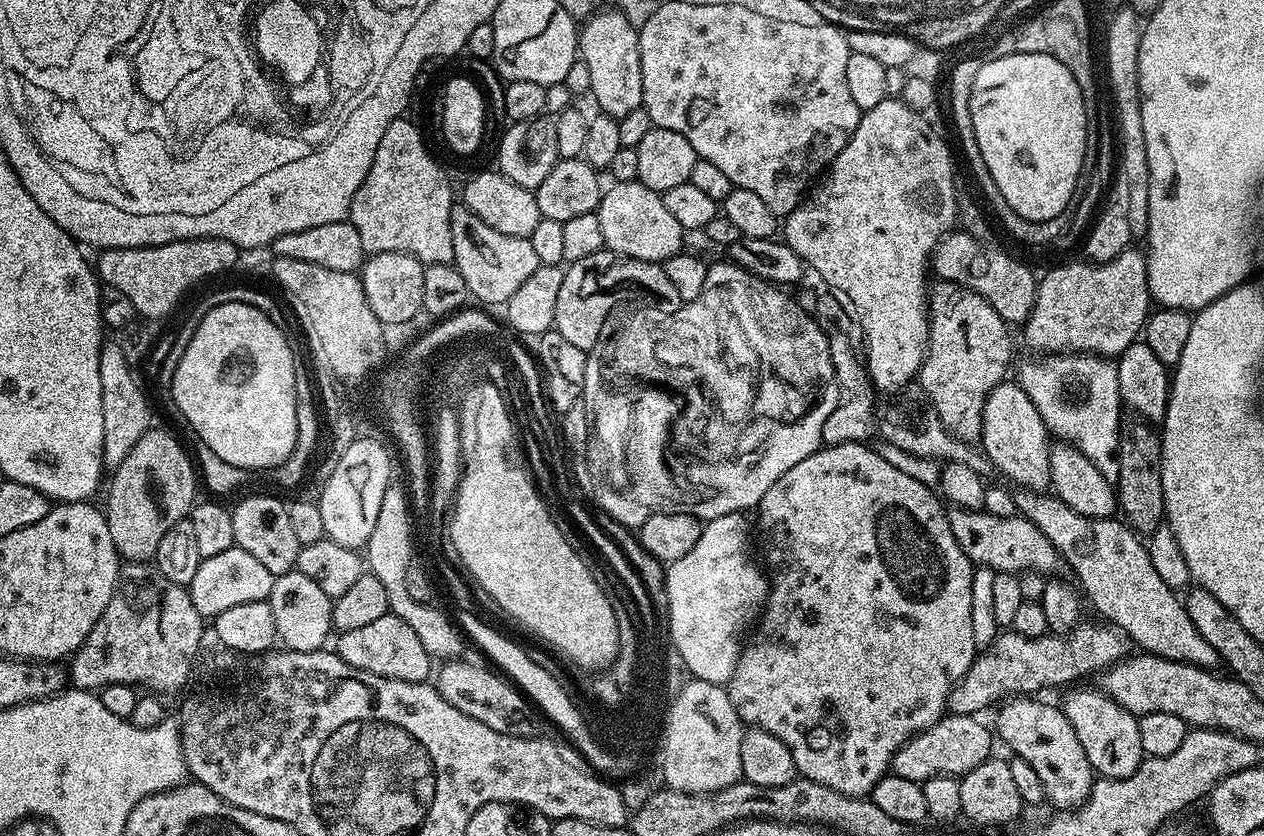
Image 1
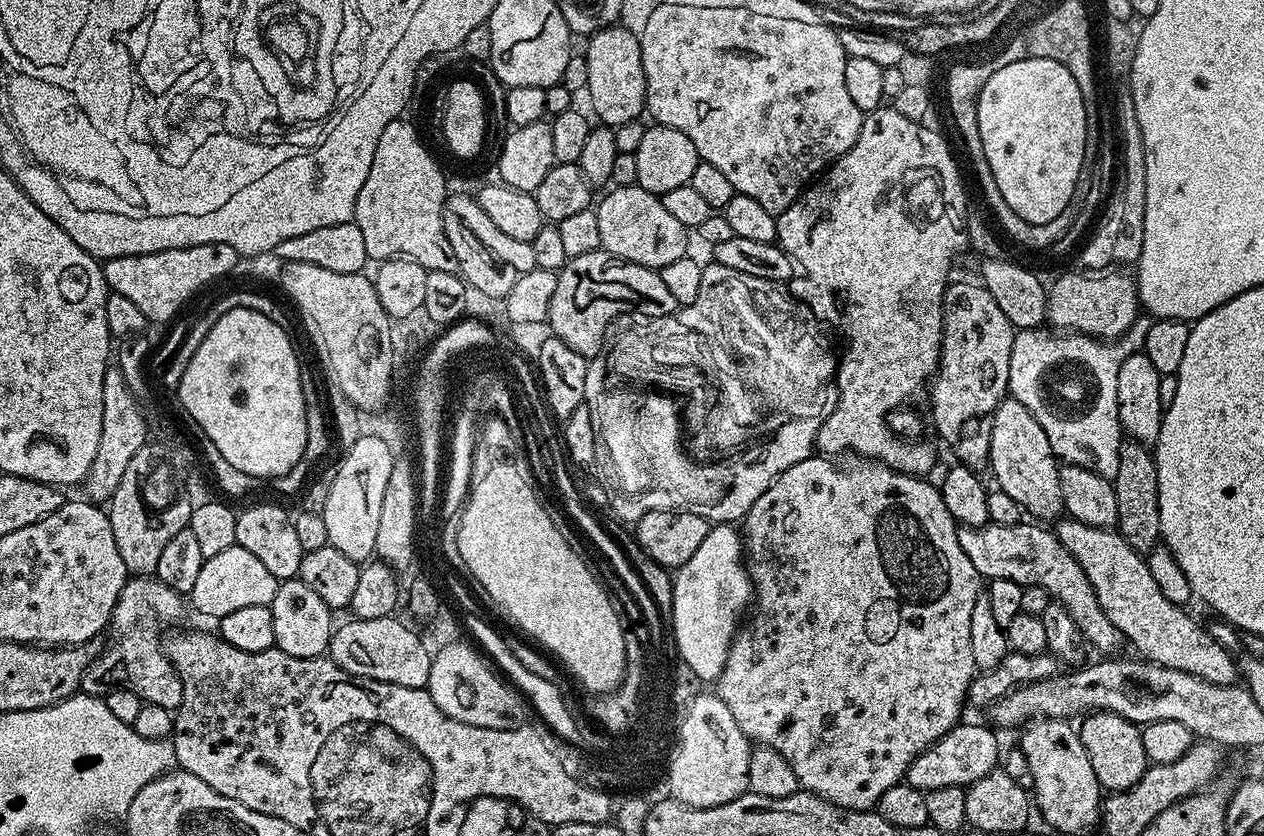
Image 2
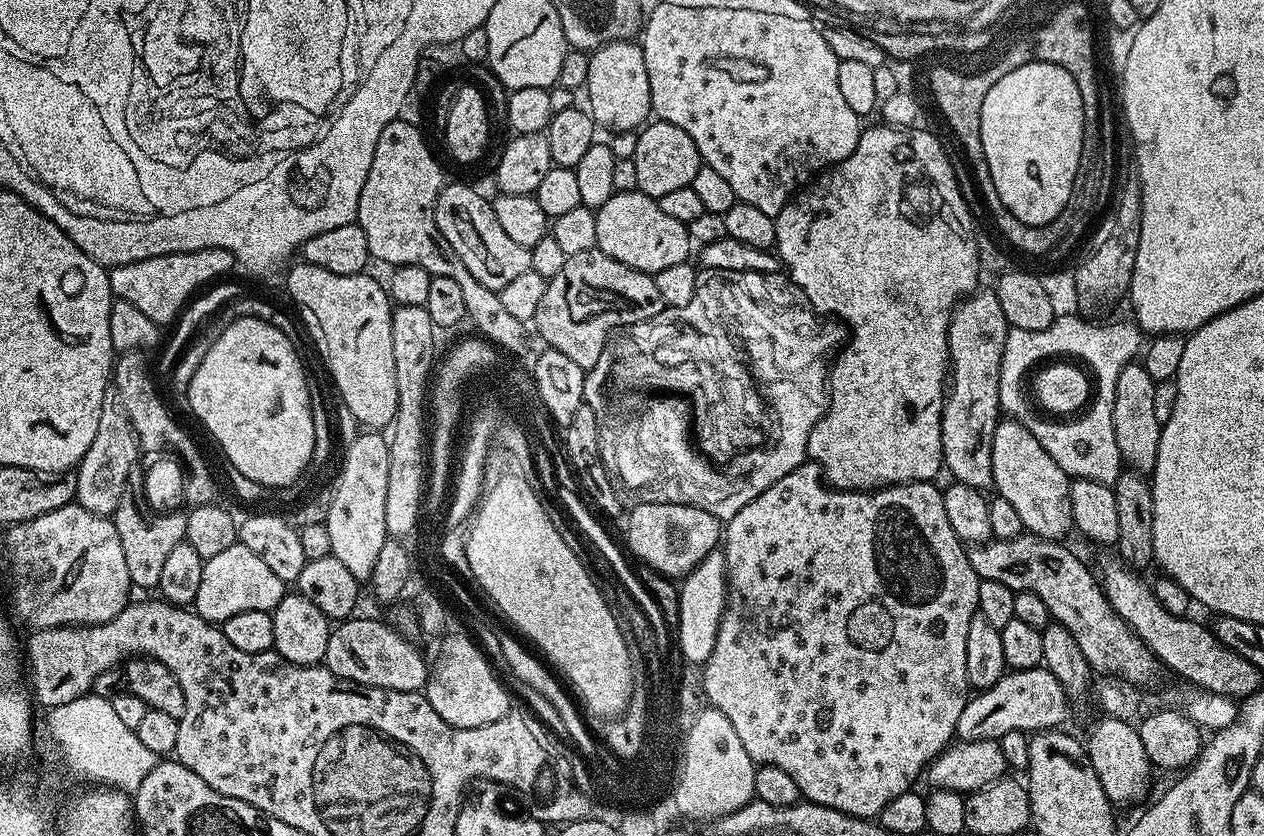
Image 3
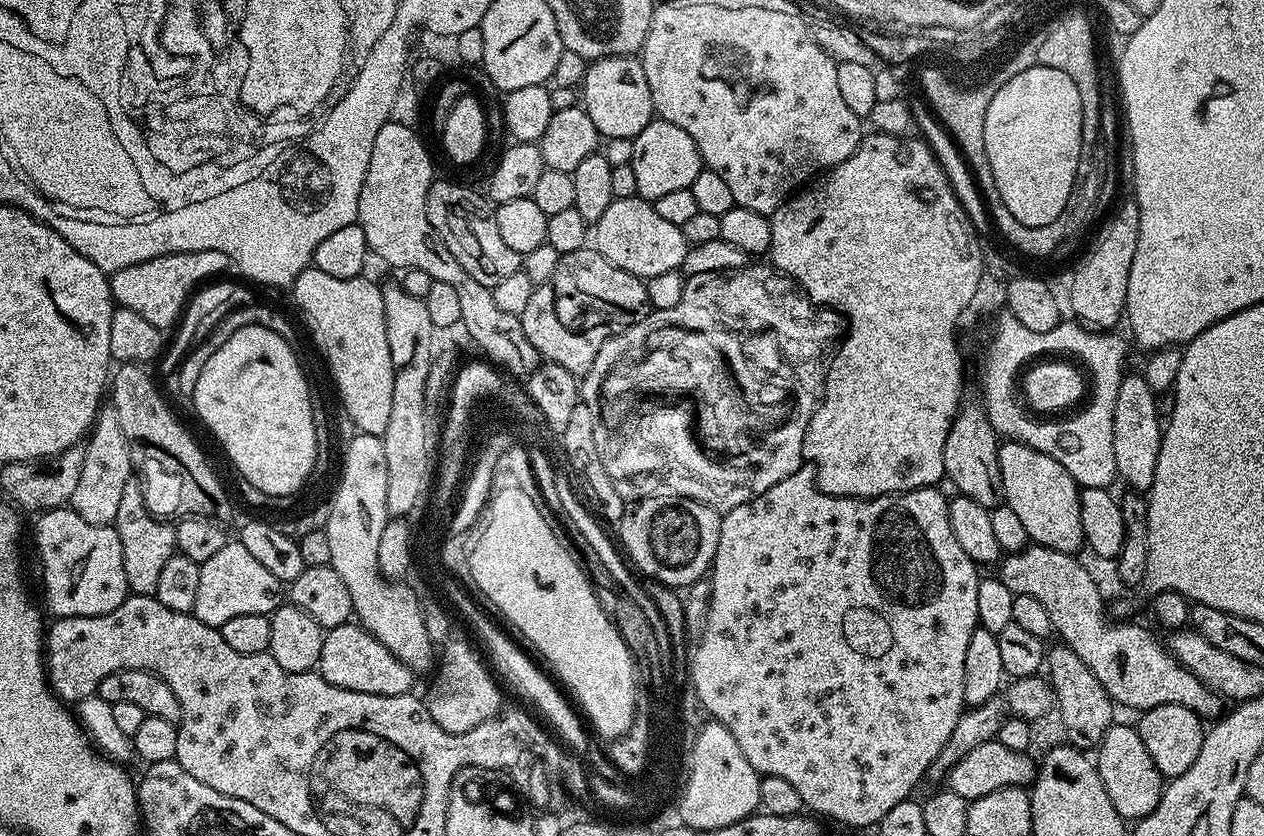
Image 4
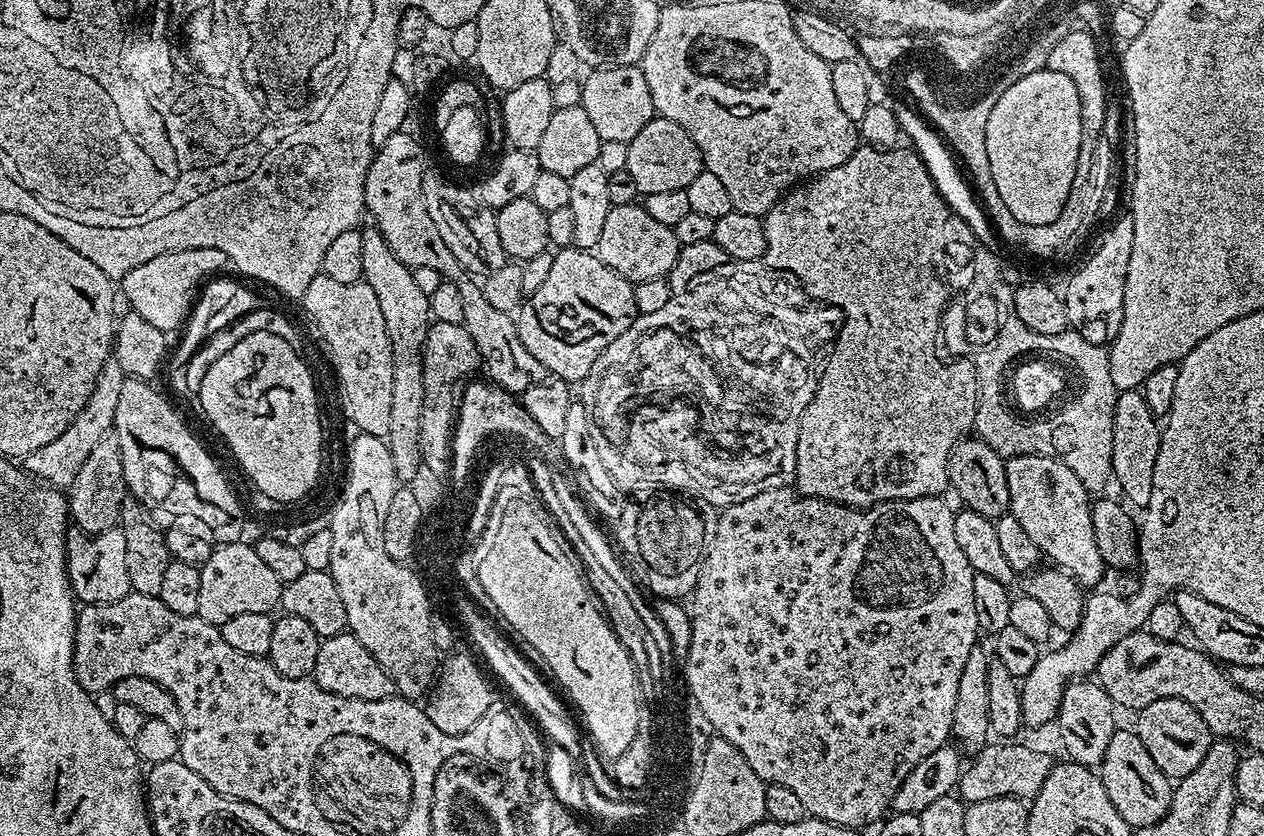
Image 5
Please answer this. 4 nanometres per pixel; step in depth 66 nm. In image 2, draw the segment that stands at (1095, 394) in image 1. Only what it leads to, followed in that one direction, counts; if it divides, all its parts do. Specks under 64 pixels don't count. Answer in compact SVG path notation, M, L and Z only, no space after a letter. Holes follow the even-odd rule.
M1147 314L1137 316L1130 330L1115 342L1098 340L1095 336L1053 334L1040 328L1017 331L1014 346L1010 350L1008 391L1011 399L1022 402L1022 406L1026 406L1026 410L1030 410L1034 418L1038 418L1038 426L1046 430L1046 438L1050 438L1052 453L1056 455L1057 461L1082 466L1094 474L1114 480L1118 473L1122 443L1122 429L1118 418L1118 366L1122 366L1122 362L1126 362L1130 354L1143 349L1146 330L1150 330L1152 322L1153 317ZM1059 364L1081 364L1096 379L1096 401L1085 416L1067 420L1064 416L1055 416L1048 409L1048 400L1044 397L1044 375Z

